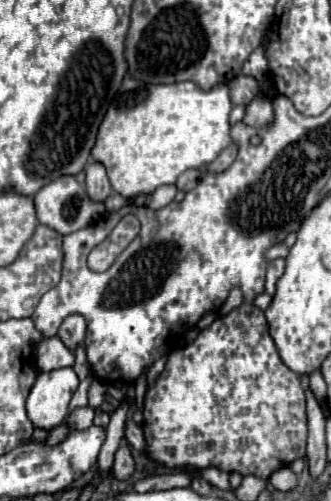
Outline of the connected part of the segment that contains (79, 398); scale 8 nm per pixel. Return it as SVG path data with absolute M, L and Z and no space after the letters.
M92 377L80 381L80 387L78 387L78 391L74 393L74 397L72 397L72 401L70 401L70 411L74 411L76 407L86 407L86 405L88 405L88 397L86 397L86 393L88 393L90 383L92 383Z

